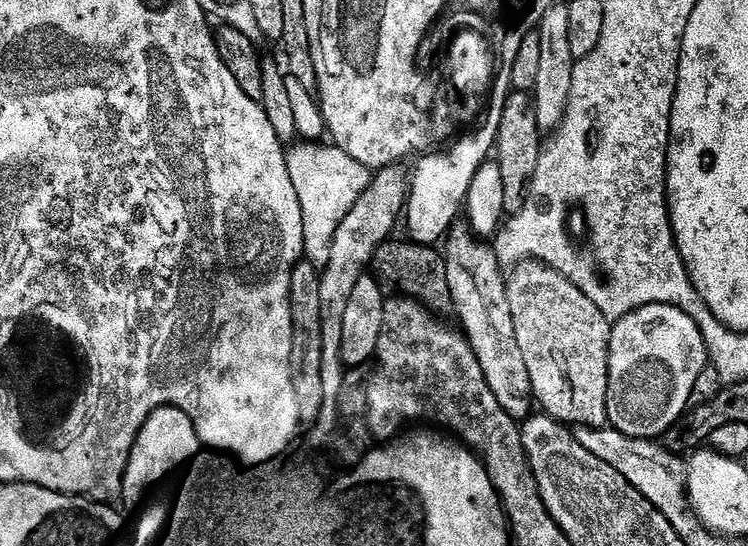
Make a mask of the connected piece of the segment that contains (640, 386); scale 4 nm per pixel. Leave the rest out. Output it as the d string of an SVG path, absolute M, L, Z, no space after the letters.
M647 304L628 312L612 324L608 347L608 422L622 434L639 440L663 437L689 411L696 383L709 363L708 351L698 326L673 304Z

